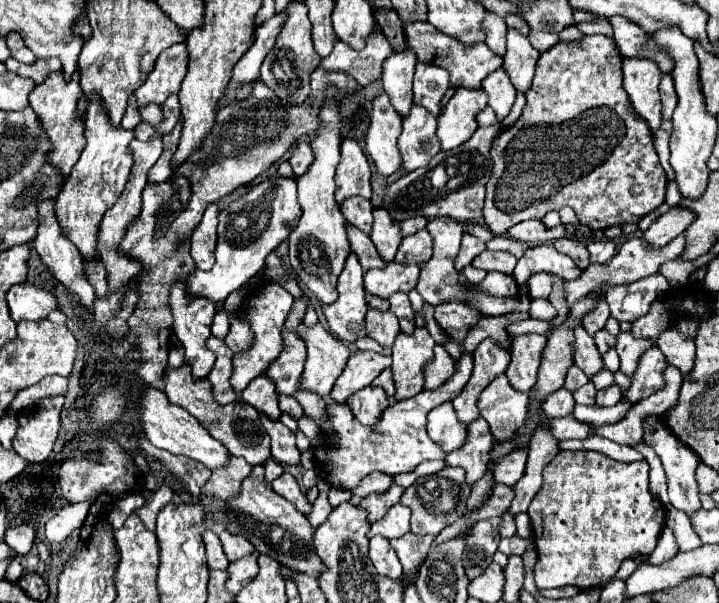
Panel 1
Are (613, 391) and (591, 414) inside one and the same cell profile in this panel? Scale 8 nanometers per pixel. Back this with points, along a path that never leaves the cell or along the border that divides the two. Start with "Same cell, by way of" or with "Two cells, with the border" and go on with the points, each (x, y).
Two cells, with the border (596, 405), (601, 407), (612, 407), (618, 405), (618, 402), (620, 402), (620, 400), (622, 400), (624, 396)

